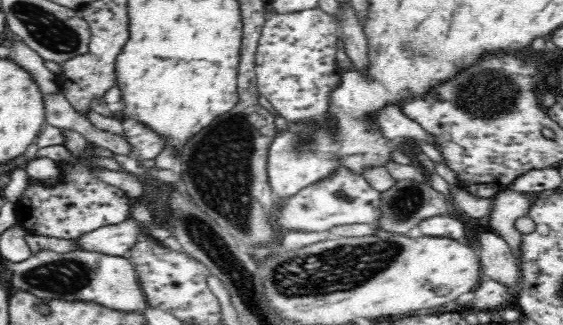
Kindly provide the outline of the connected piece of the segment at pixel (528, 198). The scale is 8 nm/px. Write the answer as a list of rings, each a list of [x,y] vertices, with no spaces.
[[[504,189],[498,192],[492,200],[489,211],[489,230],[495,234],[503,236],[509,244],[515,256],[519,256],[518,244],[521,240],[521,233],[517,229],[515,222],[519,218],[528,216],[529,210],[534,203],[534,196],[513,189]]]

